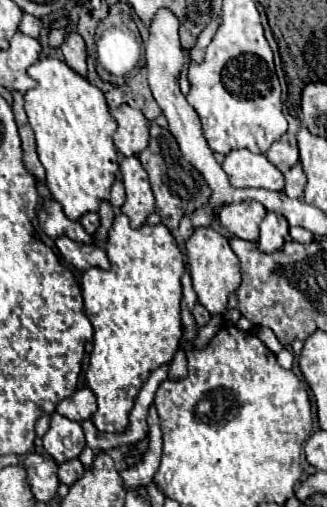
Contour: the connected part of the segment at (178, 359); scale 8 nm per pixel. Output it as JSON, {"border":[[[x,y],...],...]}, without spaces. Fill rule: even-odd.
{"border":[[[179,350],[169,368],[169,380],[183,380],[187,376],[187,358],[185,350]]]}

